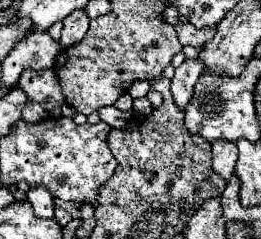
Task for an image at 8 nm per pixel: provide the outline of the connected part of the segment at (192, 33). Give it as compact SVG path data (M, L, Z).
M183 22L177 26L177 36L181 40L183 46L203 46L205 42L209 42L215 36L215 28L209 30L197 30L193 24Z

